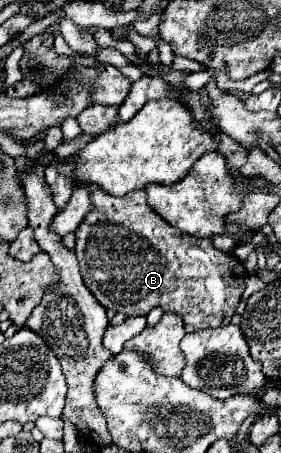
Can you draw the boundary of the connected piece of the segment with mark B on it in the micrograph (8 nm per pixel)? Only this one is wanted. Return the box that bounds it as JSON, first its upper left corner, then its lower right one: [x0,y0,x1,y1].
[75,184,245,332]

